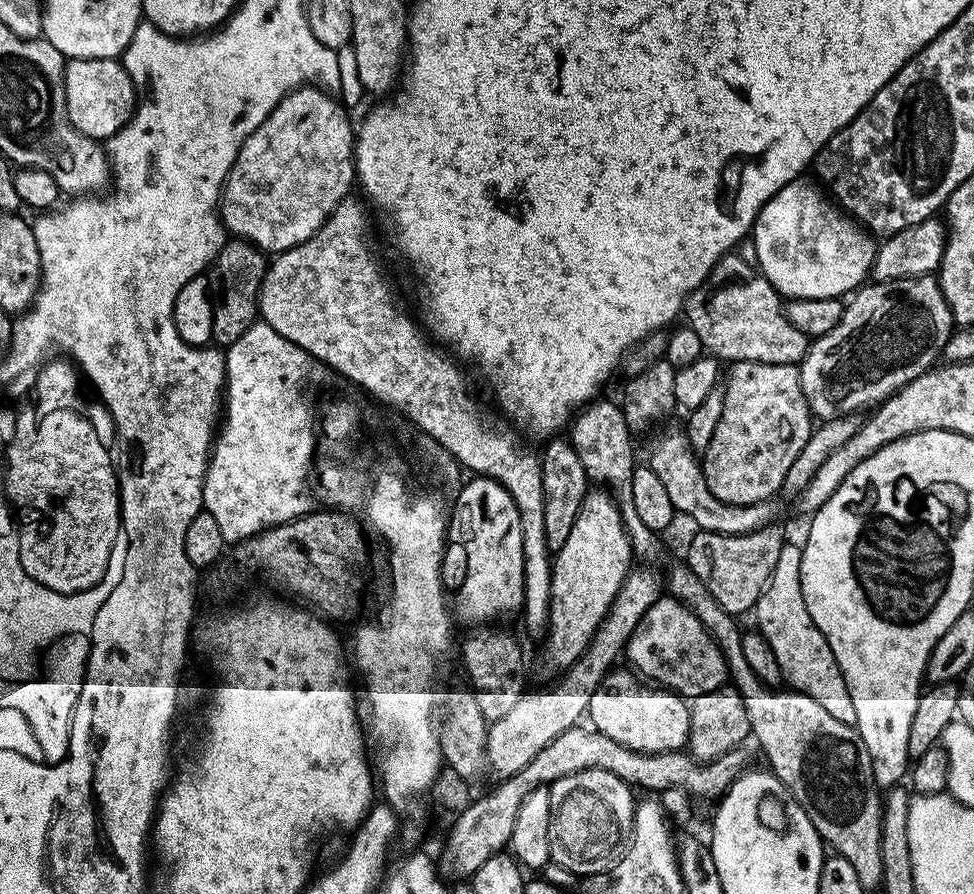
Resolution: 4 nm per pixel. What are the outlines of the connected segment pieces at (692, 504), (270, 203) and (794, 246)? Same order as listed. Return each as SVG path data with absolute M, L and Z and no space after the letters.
M683 431L668 432L656 440L646 460L647 467L658 474L662 486L666 486L666 494L670 494L670 502L677 513L689 516L697 525L697 529L705 532L721 532L722 534L742 534L764 528L773 519L769 501L757 504L723 504L706 486L706 478L697 453L688 444L688 437Z
M305 86L287 92L278 102L278 106L274 106L272 113L264 119L262 126L258 126L254 130L254 134L250 134L250 138L246 138L246 142L240 148L238 158L232 167L232 173L228 176L228 183L224 185L224 194L220 198L218 211L225 229L233 237L248 241L249 244L253 244L255 248L259 248L265 254L285 252L302 242L306 242L306 238L313 236L324 225L326 218L330 218L332 211L351 193L348 191L354 188L354 181L357 179L354 159L354 124L348 121L347 115L349 116L349 113L339 99L335 95L325 92L323 88Z
M799 179L782 186L782 190L774 193L760 208L750 233L750 241L756 247L755 263L758 268L760 263L759 271L774 285L781 297L788 300L834 300L847 297L869 279L872 265L878 259L877 241L851 215L841 211L815 183L804 183L803 179Z

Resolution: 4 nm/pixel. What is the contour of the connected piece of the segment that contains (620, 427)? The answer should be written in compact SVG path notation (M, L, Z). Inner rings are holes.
M593 399L575 413L570 424L570 429L572 428L570 443L581 459L582 468L586 470L589 481L601 489L611 491L620 511L628 541L632 544L633 557L640 562L652 562L648 560L654 559L659 554L661 537L648 529L642 523L642 518L638 518L638 510L634 510L632 475L638 467L636 452L632 449L634 433L628 429L623 407L617 401L615 404L612 400L600 399Z

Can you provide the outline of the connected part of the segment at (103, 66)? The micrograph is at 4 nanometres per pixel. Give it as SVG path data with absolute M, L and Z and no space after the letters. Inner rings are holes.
M69 59L64 65L64 93L68 120L83 136L107 141L136 111L136 87L119 59Z

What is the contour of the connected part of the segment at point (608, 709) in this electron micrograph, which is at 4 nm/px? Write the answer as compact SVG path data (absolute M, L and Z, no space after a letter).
M631 671L628 672L609 672L600 683L600 688L594 690L594 698L590 698L586 713L587 719L592 719L589 720L591 727L635 752L681 751L687 745L690 730L689 705L685 697L669 689L641 682Z

